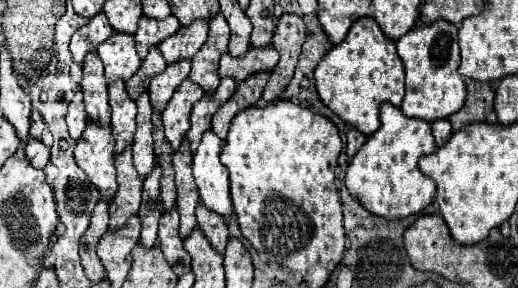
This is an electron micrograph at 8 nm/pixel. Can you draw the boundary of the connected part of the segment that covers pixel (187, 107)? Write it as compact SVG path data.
M187 77L177 91L173 93L171 101L167 103L167 107L161 113L163 125L165 125L165 137L171 143L171 147L177 151L183 135L189 131L189 113L195 101L199 101L203 97L203 89L197 83L191 83L191 79Z

